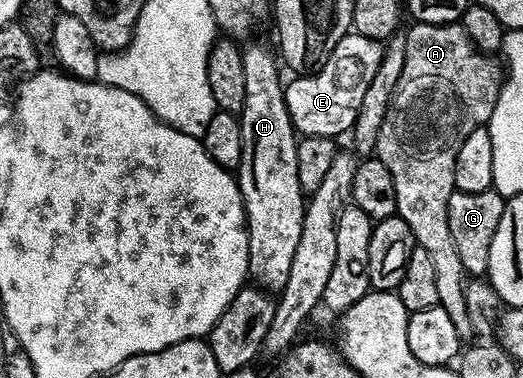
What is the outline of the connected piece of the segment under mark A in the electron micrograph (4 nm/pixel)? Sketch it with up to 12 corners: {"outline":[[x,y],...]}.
{"outline":[[457,23],[406,30],[374,154],[473,332],[448,219],[462,140],[506,74]]}

